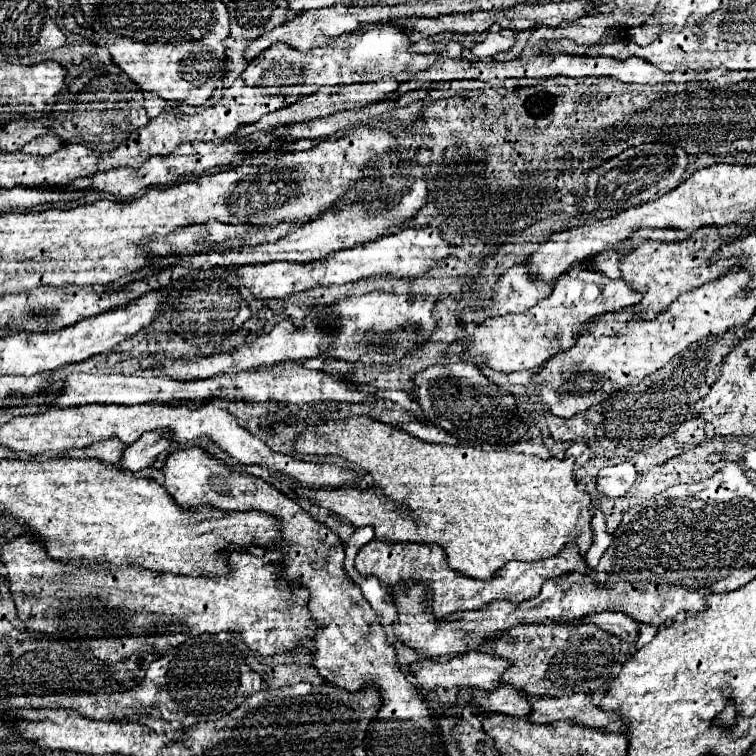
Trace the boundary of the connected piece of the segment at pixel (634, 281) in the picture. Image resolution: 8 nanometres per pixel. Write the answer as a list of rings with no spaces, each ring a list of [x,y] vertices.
[[[700,228],[686,240],[678,242],[658,242],[658,240],[644,240],[640,248],[634,248],[626,254],[620,256],[620,272],[622,280],[632,288],[642,294],[642,300],[634,304],[636,316],[634,318],[652,318],[652,314],[658,314],[660,310],[666,310],[672,300],[676,300],[680,294],[694,290],[702,286],[704,282],[716,280],[724,276],[736,260],[724,260],[716,264],[708,264],[708,258],[714,254],[724,244],[724,238],[718,230],[714,228]]]

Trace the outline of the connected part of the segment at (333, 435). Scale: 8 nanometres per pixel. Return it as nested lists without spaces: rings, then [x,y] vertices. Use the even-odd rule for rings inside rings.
[[[358,416],[358,418],[346,418],[346,420],[328,420],[328,422],[320,422],[316,426],[310,426],[306,428],[298,440],[294,442],[294,448],[300,450],[302,454],[338,454],[342,456],[344,460],[348,462],[354,462],[358,464],[360,468],[364,468],[372,478],[374,482],[367,486],[369,489],[359,487],[358,485],[352,485],[346,487],[337,487],[332,490],[308,490],[308,488],[296,488],[296,494],[302,496],[302,498],[308,498],[324,508],[328,508],[332,515],[337,515],[341,520],[352,524],[354,527],[372,526],[374,532],[376,532],[376,538],[378,540],[388,540],[388,542],[418,542],[418,544],[440,544],[446,554],[448,554],[448,564],[452,566],[452,570],[468,576],[468,578],[474,578],[474,580],[490,580],[490,578],[496,578],[498,570],[508,564],[508,562],[517,560],[522,562],[533,562],[540,559],[546,559],[551,556],[556,556],[566,544],[576,544],[580,548],[580,554],[586,556],[588,548],[592,546],[592,540],[594,540],[594,532],[592,532],[592,498],[590,494],[584,490],[582,484],[578,484],[572,476],[572,470],[574,470],[574,458],[548,458],[548,460],[542,460],[538,456],[526,456],[526,454],[514,454],[514,452],[506,452],[506,450],[480,450],[480,448],[472,448],[472,446],[442,446],[442,444],[430,444],[430,442],[422,442],[414,436],[410,436],[408,432],[400,430],[400,428],[394,428],[390,424],[384,424],[384,422],[378,422],[378,420],[372,420],[372,418],[366,418],[366,416]],[[400,502],[406,502],[406,506],[414,512],[414,516],[408,516],[408,518],[402,518],[396,514],[396,508]]]

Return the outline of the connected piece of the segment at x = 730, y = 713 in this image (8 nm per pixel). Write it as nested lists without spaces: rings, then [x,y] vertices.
[[[728,700],[726,706],[724,706],[724,710],[720,712],[720,716],[714,720],[714,724],[720,726],[720,728],[732,728],[734,722],[736,722],[734,718],[736,718],[736,708],[734,708],[734,702]]]

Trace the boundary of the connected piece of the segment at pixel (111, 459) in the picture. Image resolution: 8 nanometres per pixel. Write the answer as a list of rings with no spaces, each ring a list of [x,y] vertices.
[[[110,438],[108,442],[96,442],[88,446],[88,458],[96,458],[104,464],[116,464],[122,452],[124,452],[124,444],[116,442],[114,438]]]

